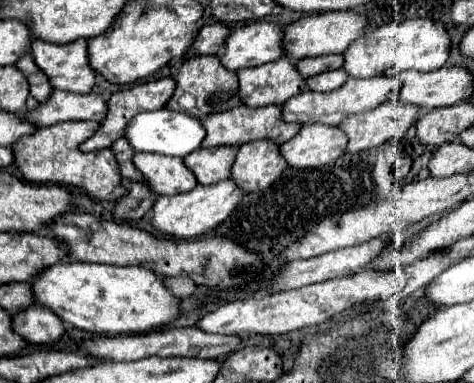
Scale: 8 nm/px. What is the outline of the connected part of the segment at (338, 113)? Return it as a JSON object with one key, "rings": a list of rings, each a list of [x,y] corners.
{"rings":[[[374,76],[374,78],[348,78],[338,90],[332,90],[330,94],[318,94],[318,92],[300,92],[298,96],[292,96],[288,102],[282,104],[280,118],[284,122],[322,122],[326,126],[336,126],[342,122],[346,114],[360,114],[366,110],[372,110],[388,100],[390,92],[396,92],[400,82],[396,78],[388,76]]]}

